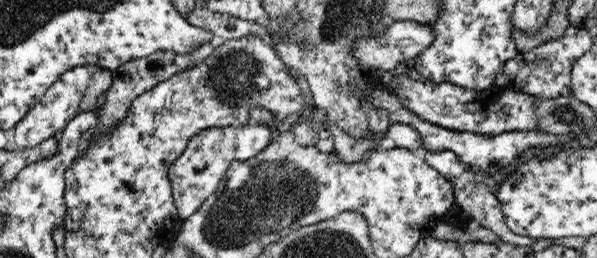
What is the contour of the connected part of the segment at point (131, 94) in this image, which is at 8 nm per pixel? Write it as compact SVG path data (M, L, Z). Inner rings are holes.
M213 36L210 41L202 43L202 45L200 45L200 47L196 47L194 51L184 54L176 53L175 51L168 49L158 50L146 57L130 59L130 61L124 63L124 65L111 70L112 85L105 93L106 101L99 111L98 123L94 127L91 127L86 133L82 134L79 153L84 154L87 151L86 145L88 145L88 142L86 141L88 141L96 131L108 133L108 129L110 129L118 119L124 119L124 115L126 115L126 111L128 111L130 103L132 103L132 100L136 99L140 93L144 93L144 91L152 89L152 87L158 85L161 81L170 79L170 77L176 75L178 71L182 71L182 69L186 69L190 67L190 65L196 65L198 61L202 61L211 54L212 50L218 46L218 42L219 39Z

